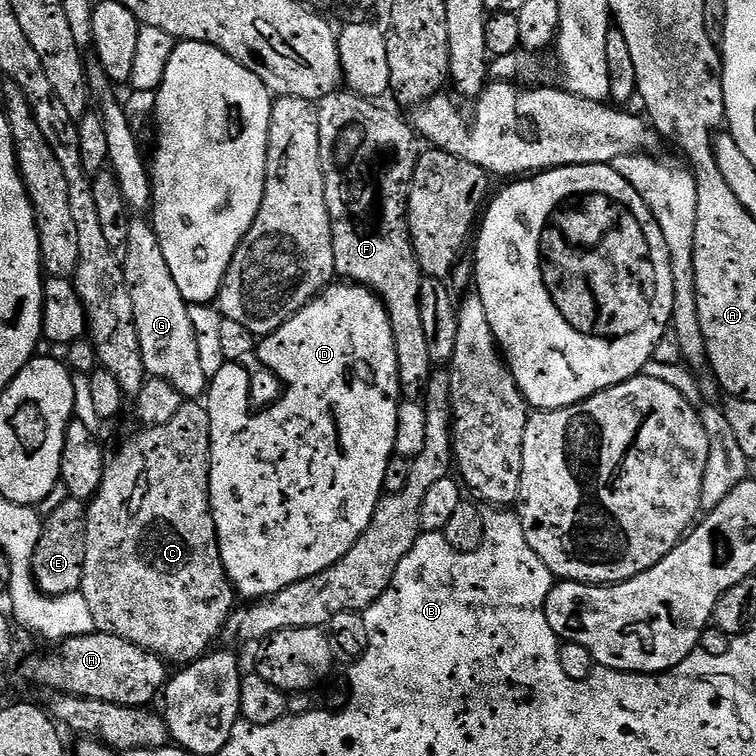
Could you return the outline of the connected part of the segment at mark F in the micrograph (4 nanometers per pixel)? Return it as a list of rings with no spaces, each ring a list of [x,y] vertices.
[[[347,90],[332,92],[316,104],[326,210],[332,223],[334,266],[341,281],[361,284],[376,293],[383,302],[394,332],[394,350],[398,350],[398,378],[403,399],[423,401],[434,365],[430,350],[426,347],[426,333],[422,330],[422,273],[408,233],[408,187],[414,178],[414,166],[421,149],[416,148],[418,133],[411,123],[405,117],[403,120],[390,109],[380,106],[379,103],[365,100]]]

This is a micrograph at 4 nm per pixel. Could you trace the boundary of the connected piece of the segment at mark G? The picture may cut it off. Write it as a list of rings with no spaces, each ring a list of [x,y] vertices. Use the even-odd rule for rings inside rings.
[[[129,219],[122,267],[131,305],[134,306],[135,329],[138,330],[145,373],[170,381],[185,399],[199,399],[207,391],[208,378],[198,362],[197,339],[190,323],[188,304],[171,277],[166,254],[162,254],[156,231],[147,219]]]

